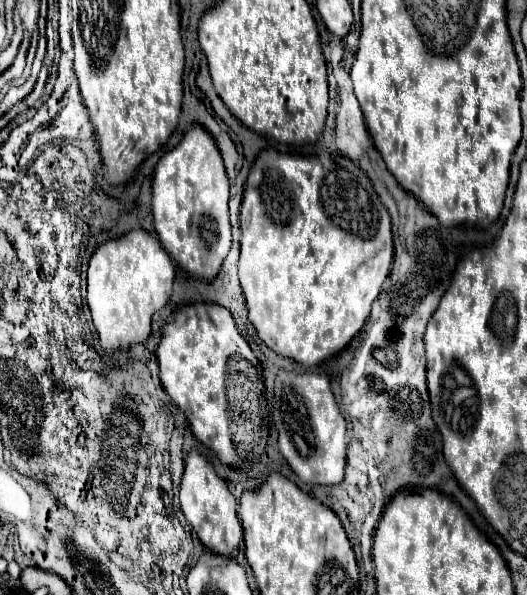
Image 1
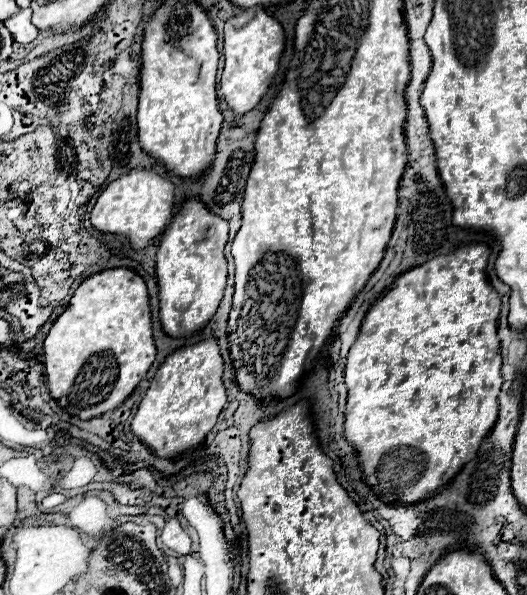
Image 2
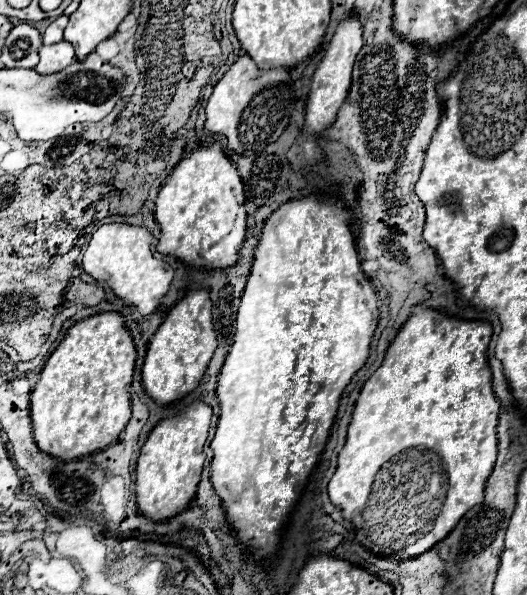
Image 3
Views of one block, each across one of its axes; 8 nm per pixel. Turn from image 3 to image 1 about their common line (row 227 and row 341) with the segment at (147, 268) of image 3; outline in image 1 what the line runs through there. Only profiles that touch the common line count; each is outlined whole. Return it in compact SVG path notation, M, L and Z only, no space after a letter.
M130 230L96 248L88 264L88 306L106 354L148 338L152 314L172 294L174 274L174 260L148 230Z

